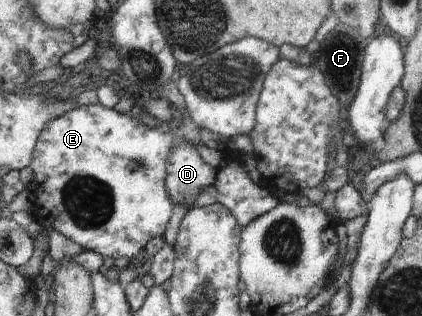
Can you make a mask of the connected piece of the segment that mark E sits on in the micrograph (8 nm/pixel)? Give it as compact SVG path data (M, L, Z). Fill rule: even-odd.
M99 102L70 109L51 118L38 135L31 162L34 179L26 186L36 196L30 211L42 227L48 222L83 250L93 250L103 257L136 259L151 238L163 237L174 212L174 202L165 187L166 161L169 152L183 142L176 129L146 120L136 110L123 114Z

